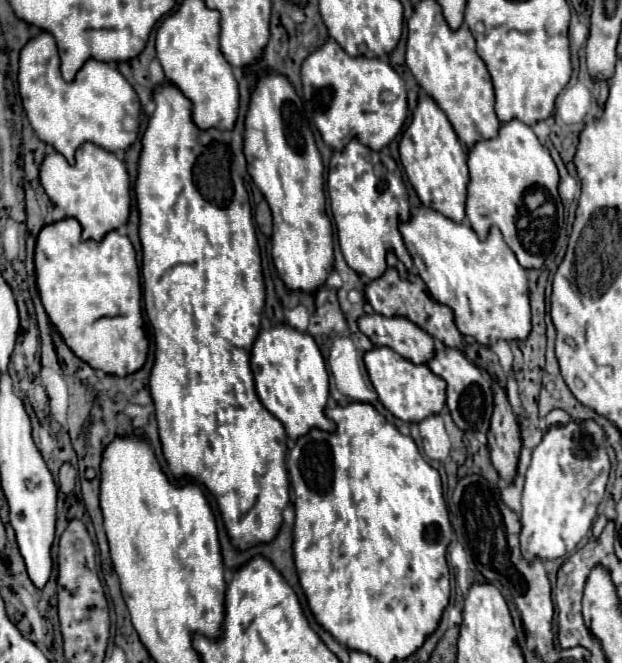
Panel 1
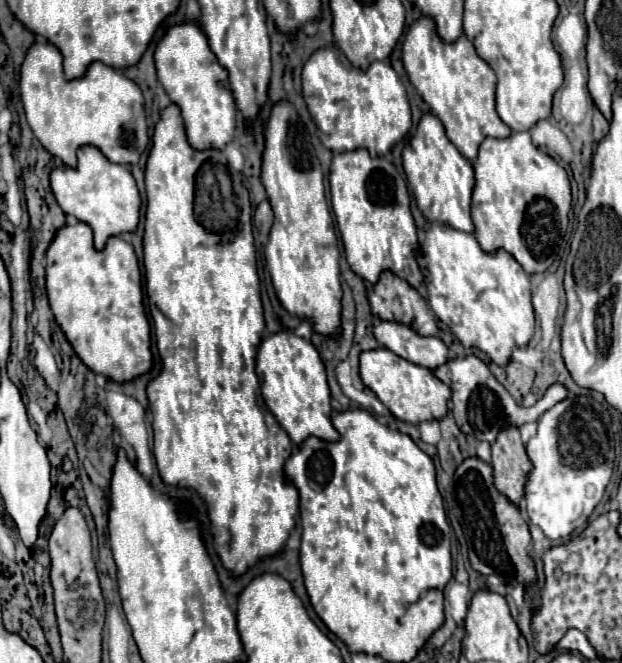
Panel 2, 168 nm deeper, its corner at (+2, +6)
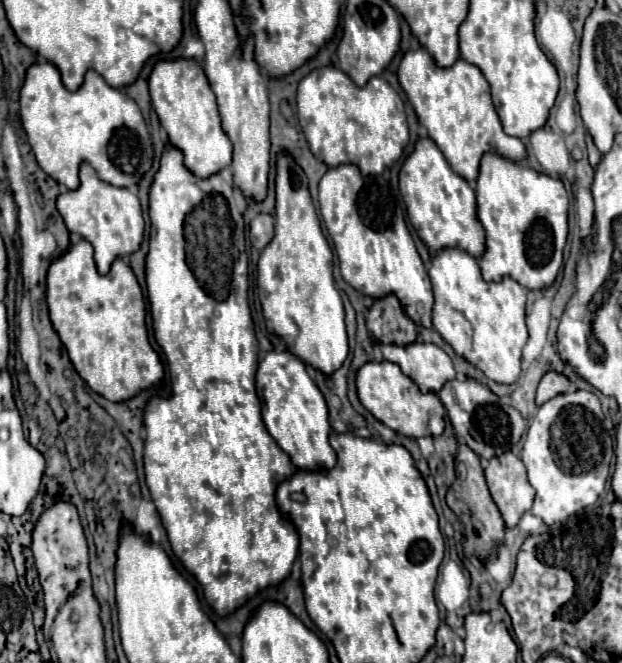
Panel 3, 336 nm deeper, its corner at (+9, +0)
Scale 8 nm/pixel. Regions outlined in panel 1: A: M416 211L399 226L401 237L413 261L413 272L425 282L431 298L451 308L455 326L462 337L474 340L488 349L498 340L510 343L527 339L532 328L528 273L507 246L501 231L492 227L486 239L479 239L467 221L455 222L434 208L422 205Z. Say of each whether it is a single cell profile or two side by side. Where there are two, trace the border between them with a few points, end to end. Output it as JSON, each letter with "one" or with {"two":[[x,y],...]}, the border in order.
{"A":"one"}

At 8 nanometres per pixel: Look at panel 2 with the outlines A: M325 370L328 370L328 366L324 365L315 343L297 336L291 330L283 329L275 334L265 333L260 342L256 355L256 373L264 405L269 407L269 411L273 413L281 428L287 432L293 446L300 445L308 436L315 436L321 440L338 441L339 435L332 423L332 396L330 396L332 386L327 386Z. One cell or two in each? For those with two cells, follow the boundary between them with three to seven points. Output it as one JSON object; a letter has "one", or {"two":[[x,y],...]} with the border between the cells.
{"A":"one"}

